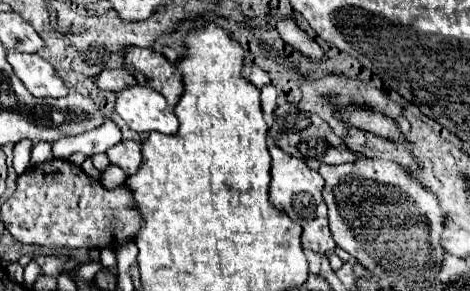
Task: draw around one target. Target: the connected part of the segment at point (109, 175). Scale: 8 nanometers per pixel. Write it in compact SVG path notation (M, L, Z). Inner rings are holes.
M109 164L107 170L103 172L103 181L101 183L109 189L113 189L114 186L120 186L125 182L125 174L119 166L113 166Z

